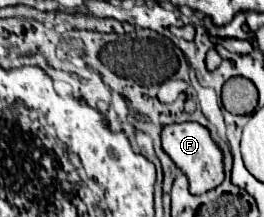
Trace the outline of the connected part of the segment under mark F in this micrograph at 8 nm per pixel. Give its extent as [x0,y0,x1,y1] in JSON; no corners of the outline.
[160,123,224,195]

